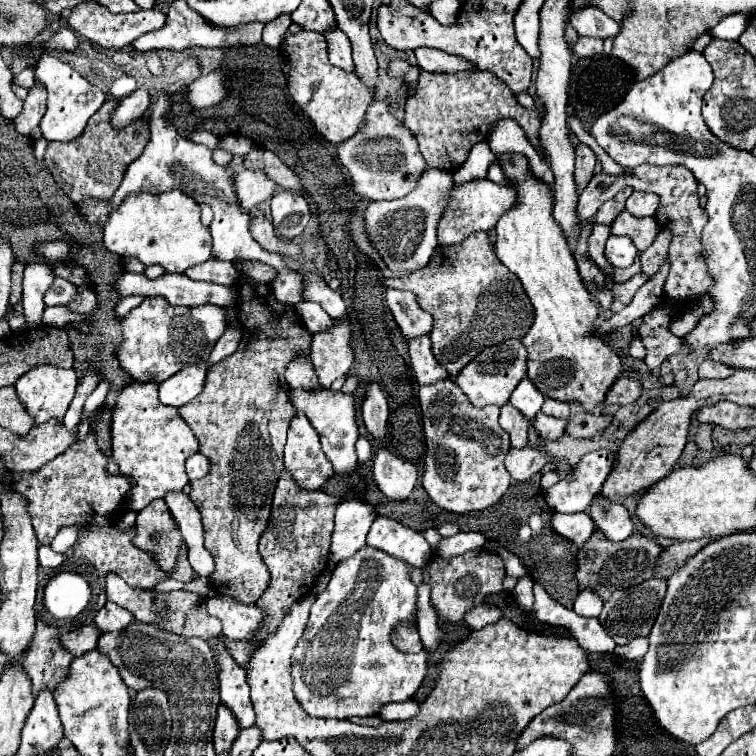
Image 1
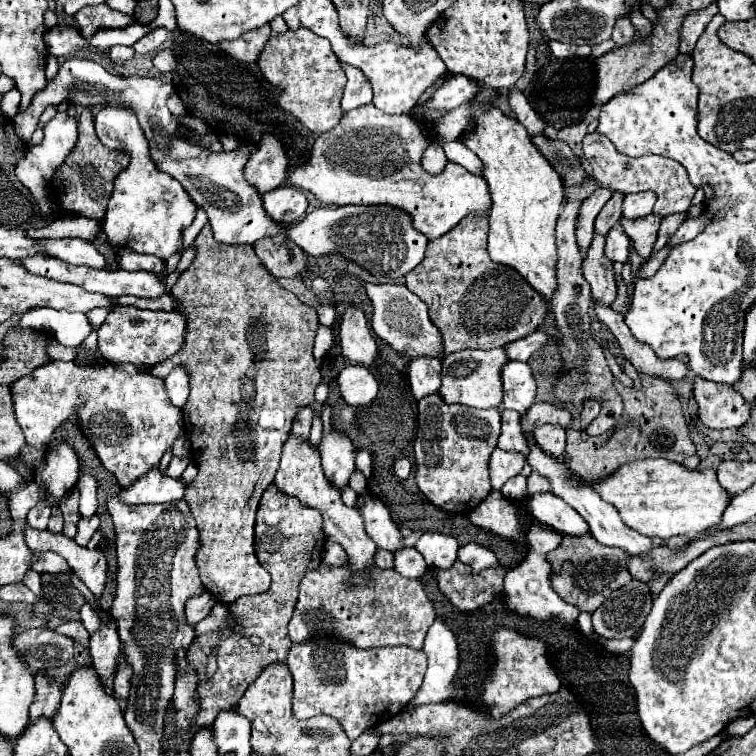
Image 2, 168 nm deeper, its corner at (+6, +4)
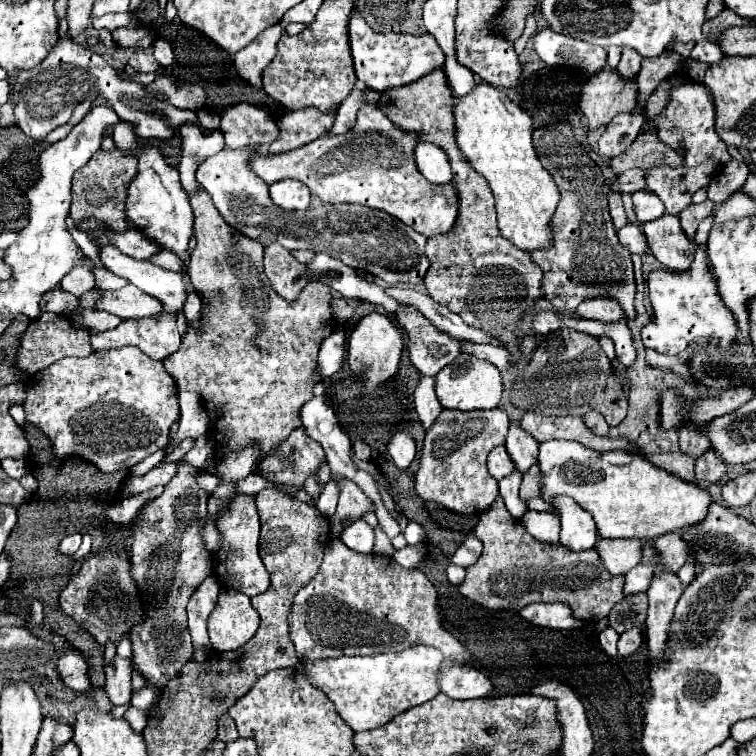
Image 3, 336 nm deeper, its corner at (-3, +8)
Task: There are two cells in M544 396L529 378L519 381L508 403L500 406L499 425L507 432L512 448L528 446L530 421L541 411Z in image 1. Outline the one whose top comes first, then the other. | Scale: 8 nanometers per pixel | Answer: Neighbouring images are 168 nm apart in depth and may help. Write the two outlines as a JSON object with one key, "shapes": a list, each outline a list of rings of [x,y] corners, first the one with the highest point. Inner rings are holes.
{"shapes":[[[[523,378],[513,390],[508,403],[521,411],[526,419],[532,421],[541,411],[544,399],[542,392],[535,388],[533,382],[529,378]]],[[[511,403],[500,406],[499,425],[507,432],[512,448],[528,446],[528,427],[530,420]]]]}

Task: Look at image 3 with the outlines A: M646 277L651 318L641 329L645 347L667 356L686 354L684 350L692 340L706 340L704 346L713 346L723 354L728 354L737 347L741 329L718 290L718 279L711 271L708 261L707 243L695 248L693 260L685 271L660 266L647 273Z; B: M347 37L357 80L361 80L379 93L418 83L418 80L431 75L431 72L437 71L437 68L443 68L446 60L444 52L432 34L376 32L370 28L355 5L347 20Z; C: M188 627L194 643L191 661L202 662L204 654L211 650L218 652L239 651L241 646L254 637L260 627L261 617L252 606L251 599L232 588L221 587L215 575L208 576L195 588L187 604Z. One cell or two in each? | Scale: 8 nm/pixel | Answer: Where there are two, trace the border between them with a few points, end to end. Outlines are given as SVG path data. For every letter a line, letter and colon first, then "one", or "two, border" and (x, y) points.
A: one
B: one
C: two, border (221, 587), (217, 595), (217, 602), (206, 620), (206, 634), (212, 649)

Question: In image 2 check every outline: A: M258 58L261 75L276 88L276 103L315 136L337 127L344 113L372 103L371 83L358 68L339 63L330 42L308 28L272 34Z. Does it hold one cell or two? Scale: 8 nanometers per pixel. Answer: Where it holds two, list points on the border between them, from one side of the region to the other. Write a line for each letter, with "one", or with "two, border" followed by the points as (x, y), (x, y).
A: two, border (341, 63), (340, 66), (346, 77), (339, 102), (343, 113)

